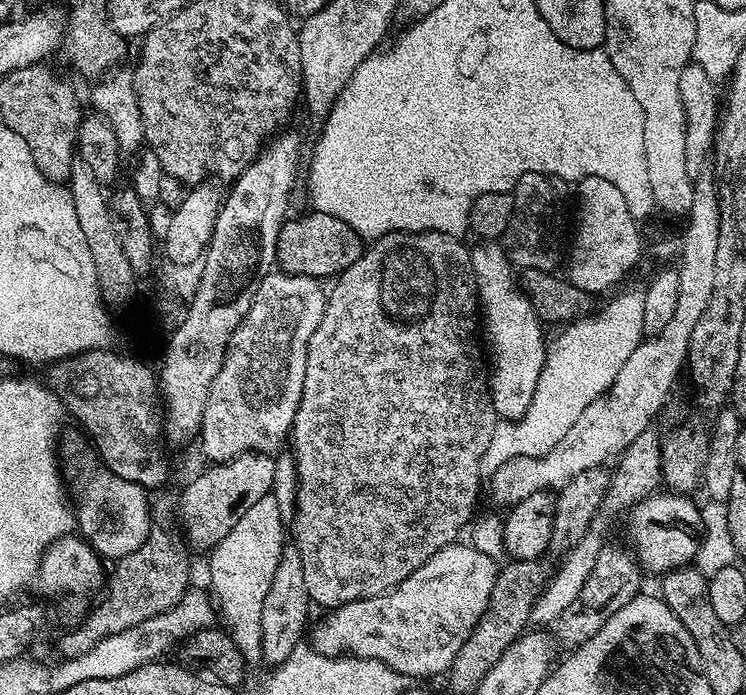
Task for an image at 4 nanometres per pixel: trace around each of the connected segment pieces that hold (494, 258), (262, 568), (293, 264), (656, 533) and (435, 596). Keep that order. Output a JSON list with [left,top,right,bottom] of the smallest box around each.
[[471,242,546,422],[208,494,286,662],[276,210,366,278],[628,490,698,574],[311,543,498,678]]

